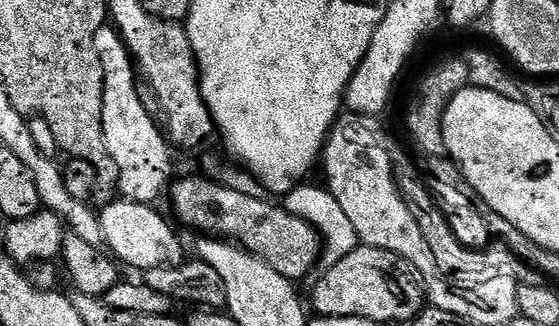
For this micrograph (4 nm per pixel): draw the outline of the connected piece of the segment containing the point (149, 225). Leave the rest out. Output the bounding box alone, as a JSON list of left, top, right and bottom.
[98,198,185,273]

